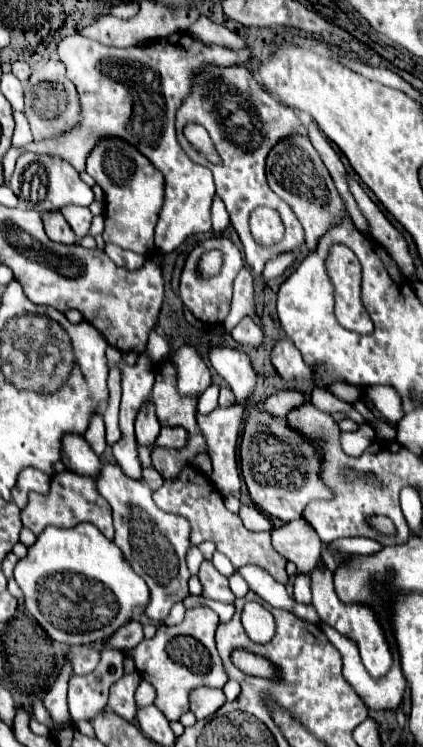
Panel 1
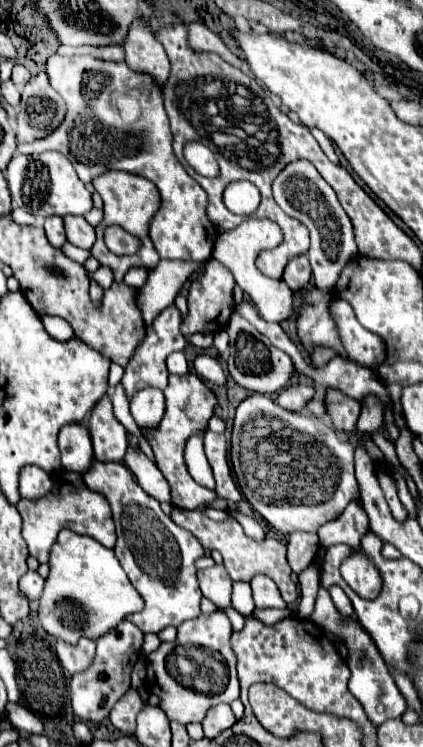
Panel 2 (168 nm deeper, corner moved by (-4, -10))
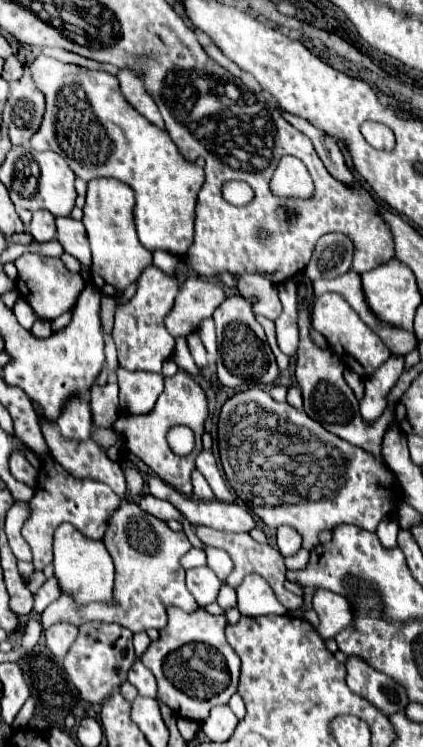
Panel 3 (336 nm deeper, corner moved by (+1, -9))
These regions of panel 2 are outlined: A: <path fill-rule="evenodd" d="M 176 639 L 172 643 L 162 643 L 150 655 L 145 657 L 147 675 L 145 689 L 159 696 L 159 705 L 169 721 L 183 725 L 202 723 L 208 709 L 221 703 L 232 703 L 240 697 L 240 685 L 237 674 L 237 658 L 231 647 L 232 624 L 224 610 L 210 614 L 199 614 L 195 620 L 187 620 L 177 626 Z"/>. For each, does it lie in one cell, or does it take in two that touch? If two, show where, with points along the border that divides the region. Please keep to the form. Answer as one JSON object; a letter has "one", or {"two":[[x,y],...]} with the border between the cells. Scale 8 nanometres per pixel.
{"A":"one"}

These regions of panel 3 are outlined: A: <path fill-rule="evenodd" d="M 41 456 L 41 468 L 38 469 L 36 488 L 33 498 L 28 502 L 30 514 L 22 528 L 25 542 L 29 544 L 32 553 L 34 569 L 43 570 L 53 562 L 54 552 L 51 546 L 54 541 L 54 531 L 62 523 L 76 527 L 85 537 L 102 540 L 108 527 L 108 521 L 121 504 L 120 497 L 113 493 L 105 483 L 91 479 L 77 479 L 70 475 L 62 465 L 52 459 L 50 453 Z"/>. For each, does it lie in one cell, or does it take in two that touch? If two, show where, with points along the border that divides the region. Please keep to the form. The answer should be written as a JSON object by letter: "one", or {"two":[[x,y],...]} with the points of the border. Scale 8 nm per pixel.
{"A":"one"}

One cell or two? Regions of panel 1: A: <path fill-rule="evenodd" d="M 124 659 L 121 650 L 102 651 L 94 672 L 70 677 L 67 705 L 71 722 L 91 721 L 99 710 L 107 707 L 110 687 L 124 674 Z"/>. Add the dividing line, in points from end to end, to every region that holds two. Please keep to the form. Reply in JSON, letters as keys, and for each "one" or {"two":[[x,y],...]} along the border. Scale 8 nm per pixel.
{"A":"one"}

